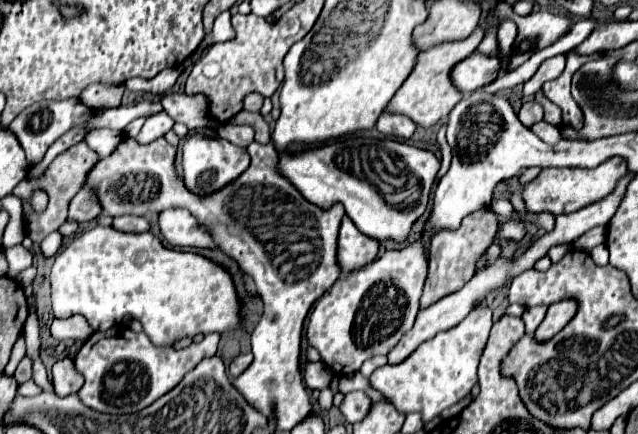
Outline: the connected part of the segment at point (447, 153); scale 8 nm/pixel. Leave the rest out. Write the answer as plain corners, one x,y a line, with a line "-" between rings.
444,124
440,127
437,133
437,142
439,144
439,150
441,152
441,166
435,179
435,187
438,185
440,179
448,171
452,160
452,148
448,145
448,142
446,140
446,130
447,124

